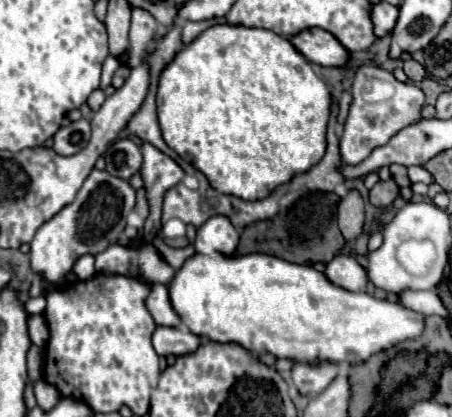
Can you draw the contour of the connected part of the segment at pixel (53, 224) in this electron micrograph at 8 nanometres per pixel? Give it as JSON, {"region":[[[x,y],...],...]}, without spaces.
{"region":[[[92,169],[84,185],[80,187],[74,203],[66,205],[58,215],[54,215],[36,231],[30,243],[32,271],[42,273],[44,281],[60,287],[66,273],[72,271],[76,257],[86,253],[96,255],[116,243],[116,239],[126,227],[126,217],[134,209],[134,203],[136,191],[130,187],[128,181],[112,177],[108,171]]]}

